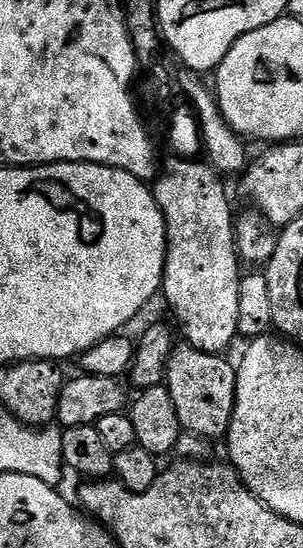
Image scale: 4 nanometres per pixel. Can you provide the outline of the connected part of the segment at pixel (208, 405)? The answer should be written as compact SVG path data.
M186 342L177 343L172 350L172 357L164 375L164 384L168 389L170 398L174 398L174 410L178 410L178 422L185 433L200 436L204 440L223 441L230 430L230 422L234 418L236 405L236 370L237 365L232 364L223 355L215 352L203 352Z

